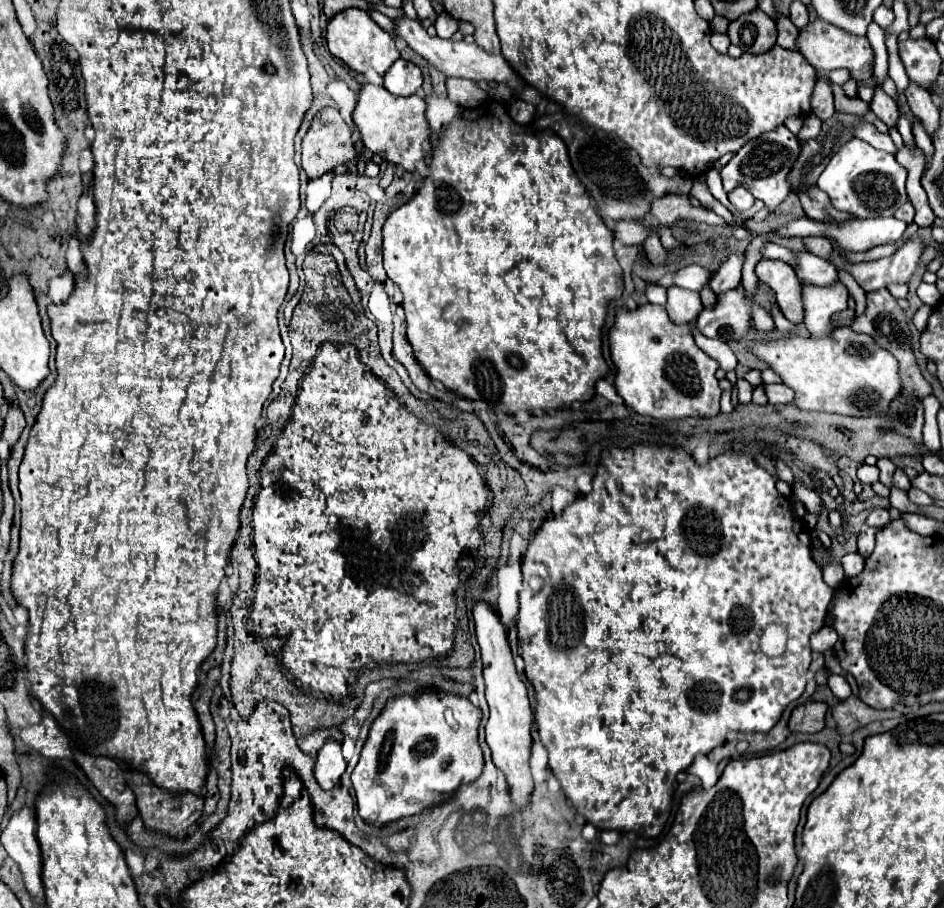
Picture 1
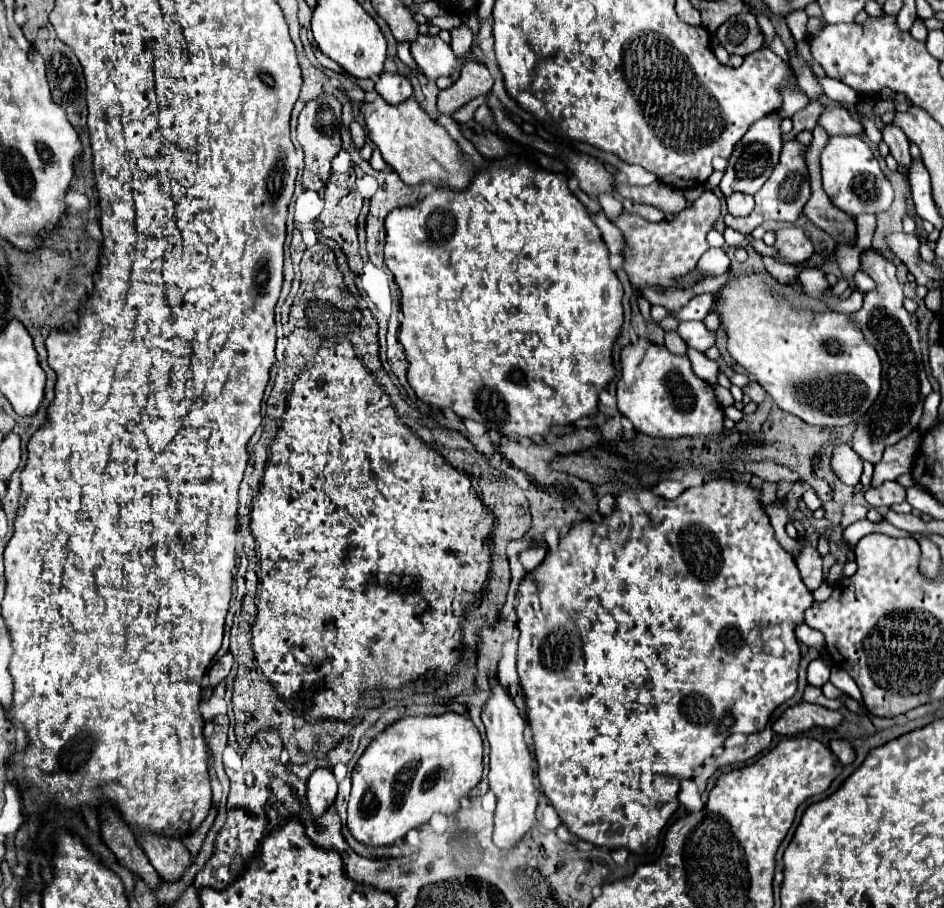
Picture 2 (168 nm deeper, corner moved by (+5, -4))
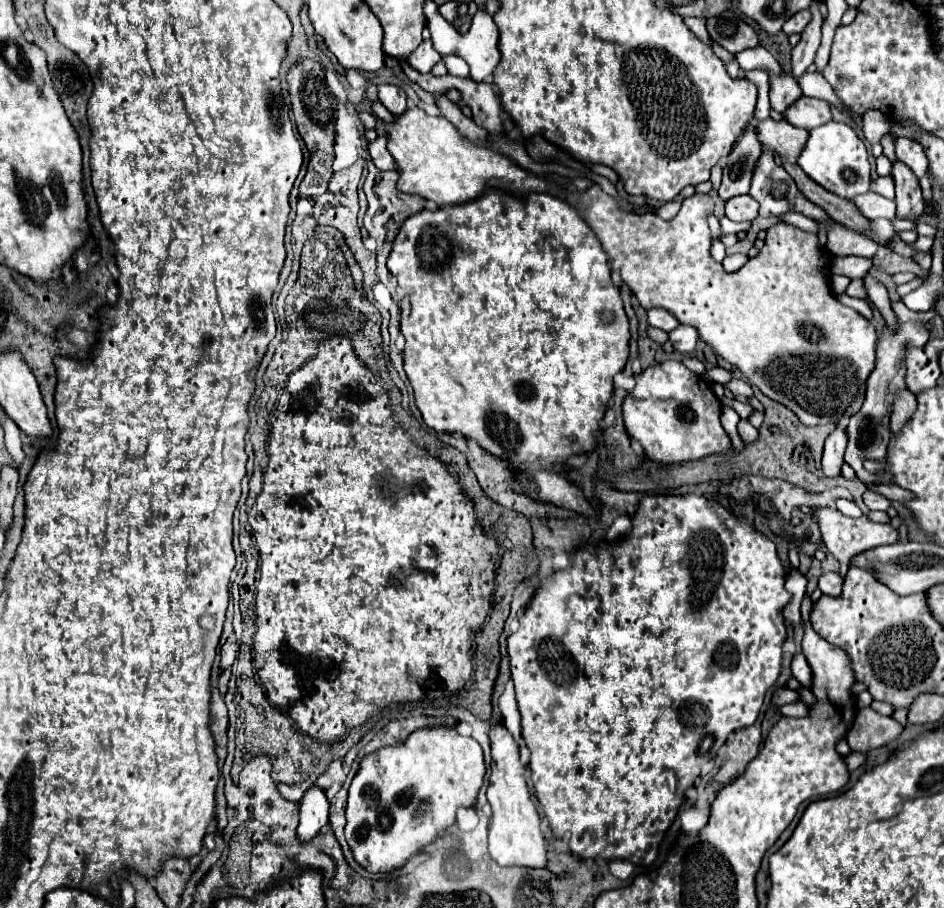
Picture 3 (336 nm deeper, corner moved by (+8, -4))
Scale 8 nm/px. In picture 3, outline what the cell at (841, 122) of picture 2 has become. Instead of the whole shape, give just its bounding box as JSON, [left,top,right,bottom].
[784,96,832,130]

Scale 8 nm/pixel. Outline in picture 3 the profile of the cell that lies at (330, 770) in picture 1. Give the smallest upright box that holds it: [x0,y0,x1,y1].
[298,786,330,842]

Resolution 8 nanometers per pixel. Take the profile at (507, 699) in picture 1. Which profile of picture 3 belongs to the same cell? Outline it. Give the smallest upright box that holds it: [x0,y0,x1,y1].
[488,724,546,868]

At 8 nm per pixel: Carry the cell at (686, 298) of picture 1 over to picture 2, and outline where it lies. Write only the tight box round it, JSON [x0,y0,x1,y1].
[665,332,687,356]

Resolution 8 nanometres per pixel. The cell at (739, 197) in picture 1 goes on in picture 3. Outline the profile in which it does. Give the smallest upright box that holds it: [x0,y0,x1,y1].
[726,196,758,222]

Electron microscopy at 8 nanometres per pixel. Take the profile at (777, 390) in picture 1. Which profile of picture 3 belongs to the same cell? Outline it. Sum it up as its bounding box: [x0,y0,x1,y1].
[726,378,752,398]

